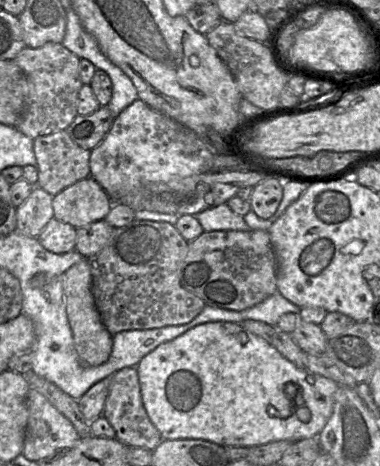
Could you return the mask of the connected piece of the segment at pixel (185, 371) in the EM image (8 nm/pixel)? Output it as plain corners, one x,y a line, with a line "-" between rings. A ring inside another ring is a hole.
234,322
199,324
160,344
139,362
136,369
144,408
163,439
202,439
223,447
253,448
281,440
297,442
318,438
332,415
334,394
339,388
331,379
296,367
263,338
-
287,384
299,388
305,407
311,411
309,422
298,419
294,403
286,394

